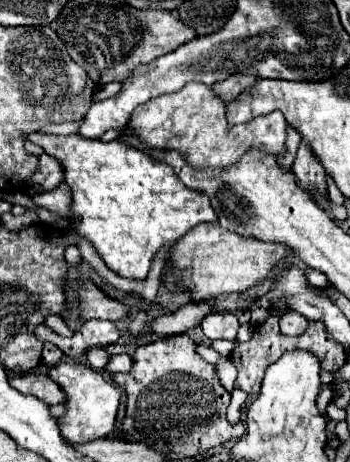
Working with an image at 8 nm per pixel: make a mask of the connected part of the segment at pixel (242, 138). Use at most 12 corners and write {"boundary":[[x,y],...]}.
{"boundary":[[213,86],[137,106],[127,128],[193,168],[287,150],[279,110],[235,126]]}

